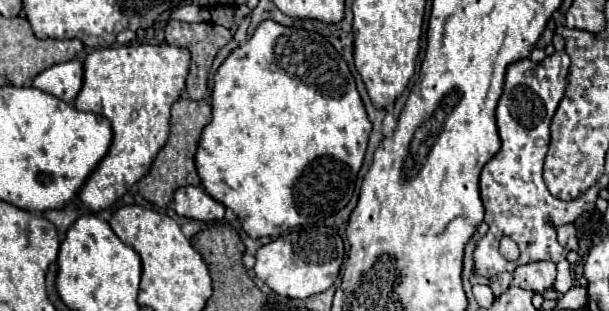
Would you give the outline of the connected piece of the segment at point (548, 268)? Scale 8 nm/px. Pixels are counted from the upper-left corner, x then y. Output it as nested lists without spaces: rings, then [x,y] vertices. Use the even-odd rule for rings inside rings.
[[[537,261],[531,265],[519,265],[513,271],[511,285],[521,287],[521,289],[529,289],[535,293],[543,293],[545,289],[553,287],[555,275],[557,275],[557,269],[555,269],[555,263],[551,263],[551,261]]]

